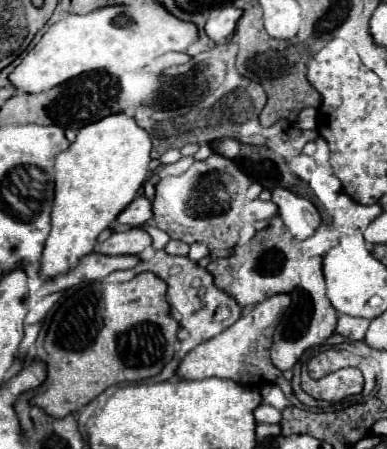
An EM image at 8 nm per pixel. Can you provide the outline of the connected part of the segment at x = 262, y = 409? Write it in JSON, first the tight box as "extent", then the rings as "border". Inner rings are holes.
{"extent":[253,402,281,424],"border":[[[265,402],[253,410],[253,416],[257,422],[265,422],[265,424],[279,424],[281,422],[281,412]]]}

